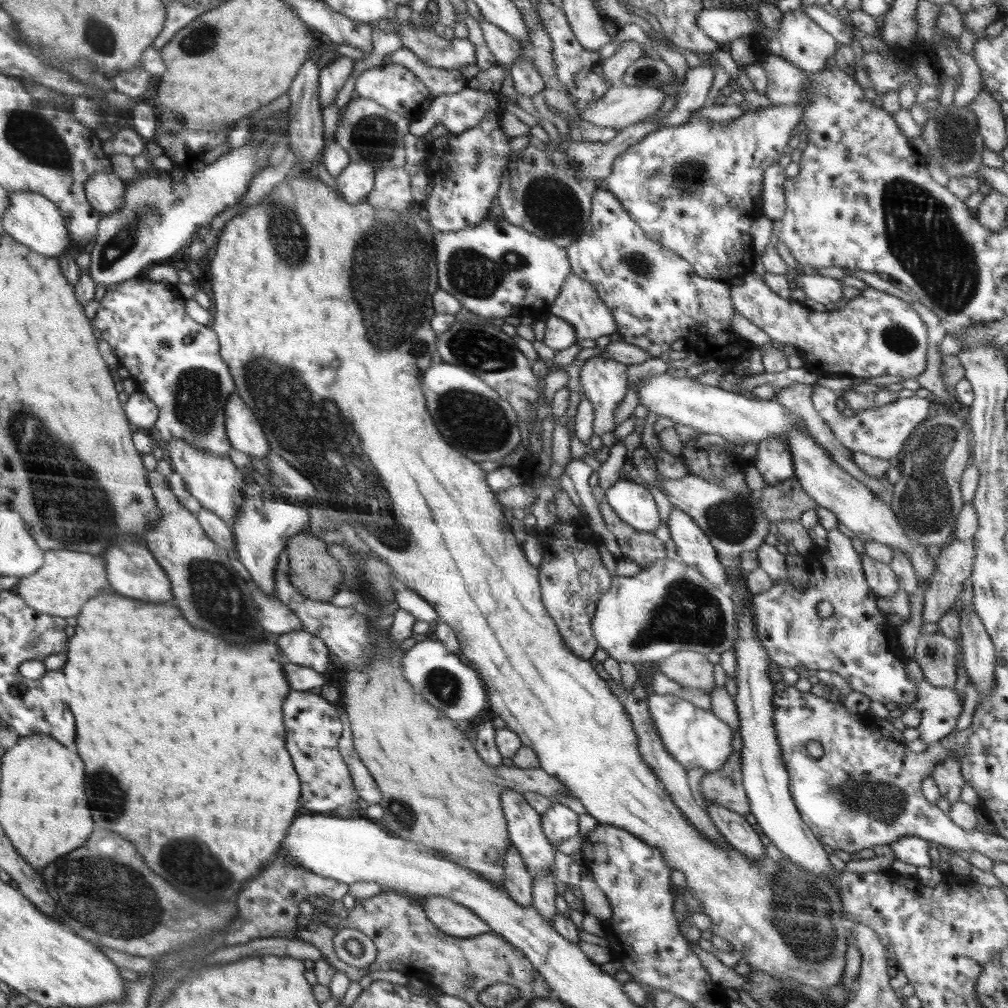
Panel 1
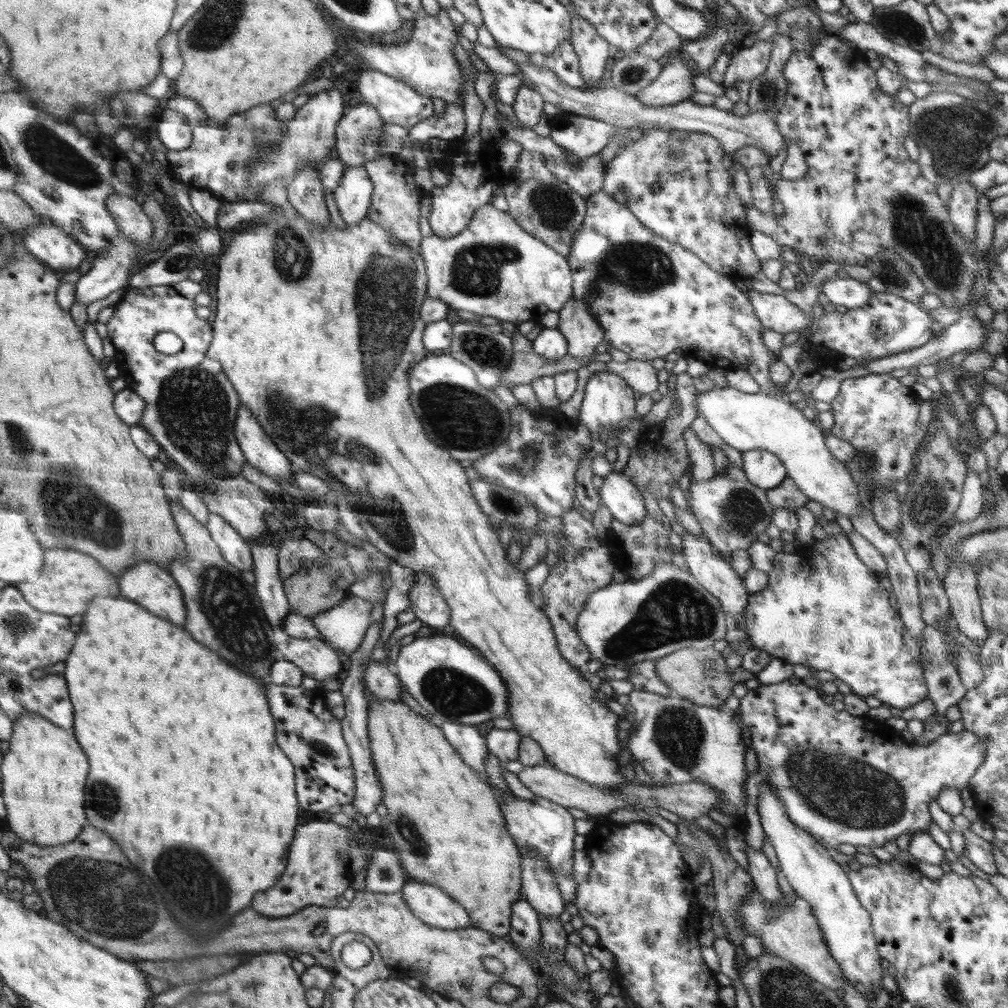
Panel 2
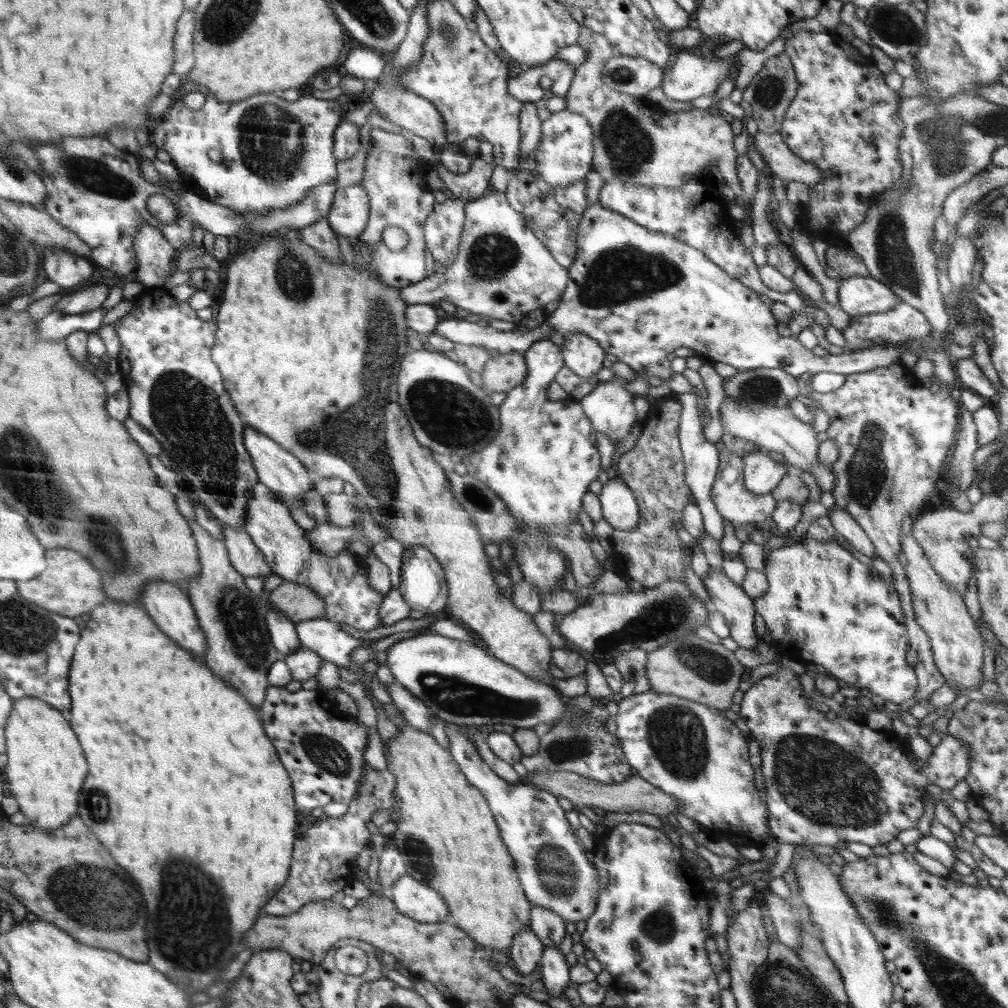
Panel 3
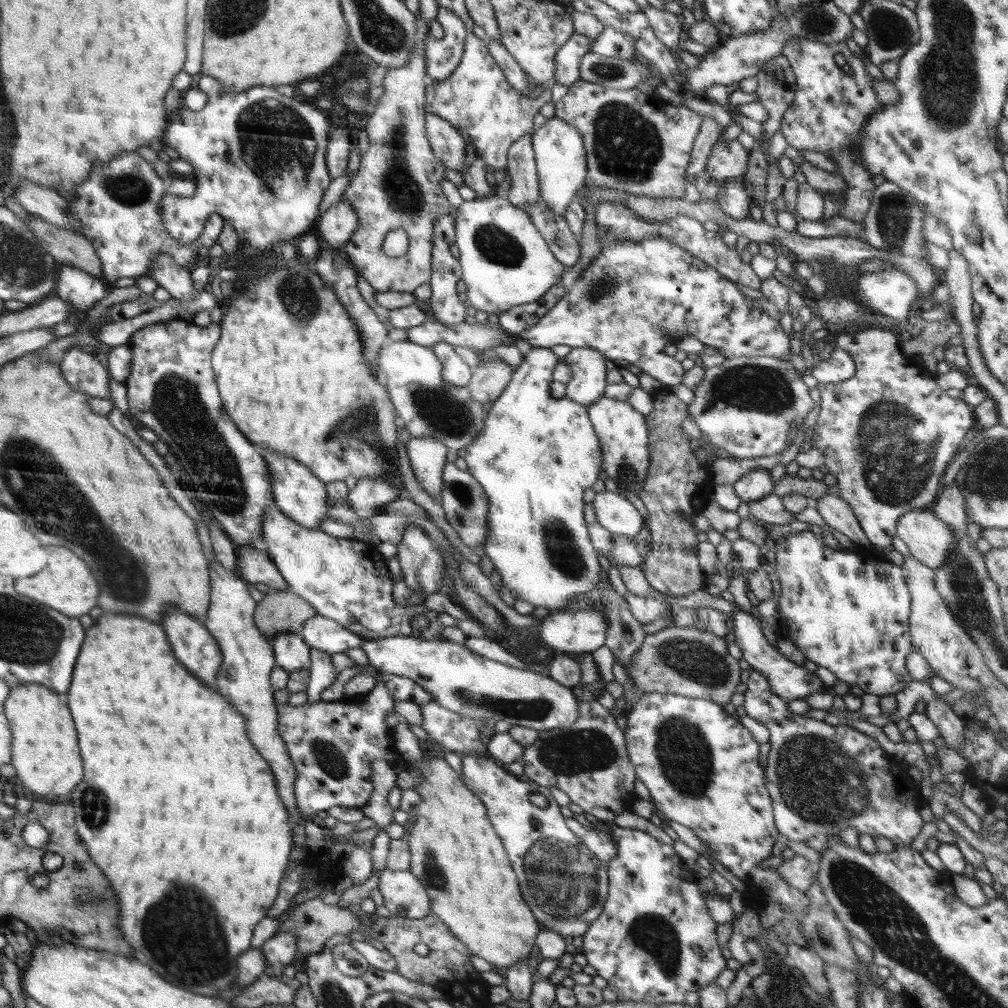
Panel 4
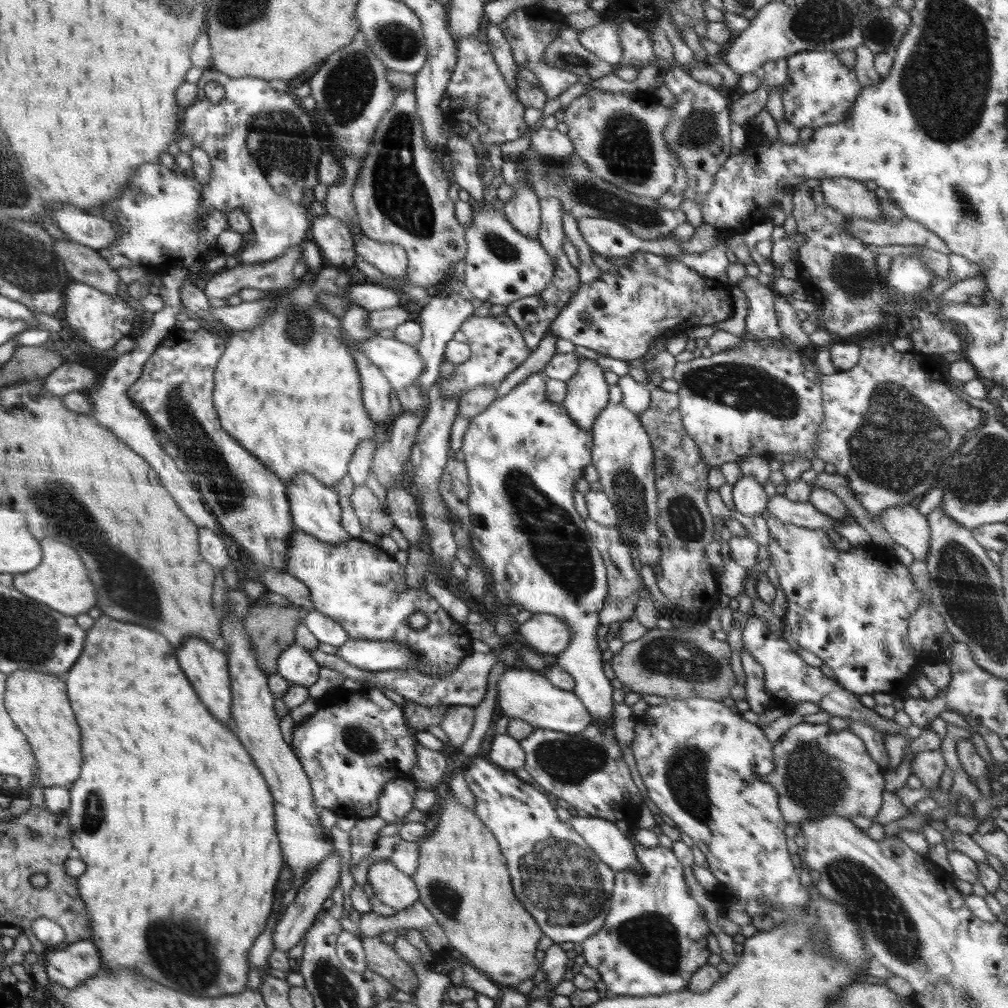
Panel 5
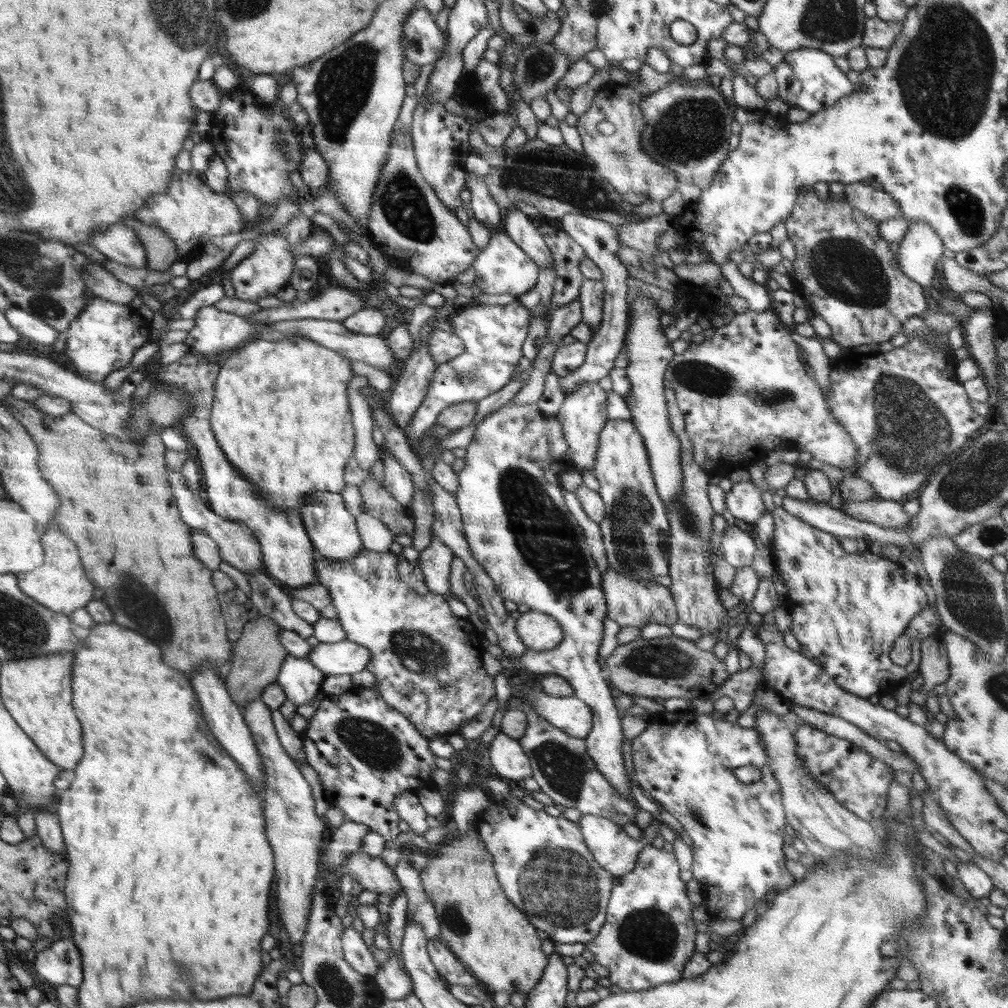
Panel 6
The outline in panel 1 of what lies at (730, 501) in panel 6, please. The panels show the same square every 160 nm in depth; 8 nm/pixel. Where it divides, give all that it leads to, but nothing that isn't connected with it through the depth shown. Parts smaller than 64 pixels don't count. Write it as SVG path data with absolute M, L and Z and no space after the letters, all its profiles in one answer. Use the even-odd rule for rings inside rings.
M768 437L758 445L753 464L760 472L767 486L777 485L780 481L790 479L795 475L792 455L788 443L780 437Z

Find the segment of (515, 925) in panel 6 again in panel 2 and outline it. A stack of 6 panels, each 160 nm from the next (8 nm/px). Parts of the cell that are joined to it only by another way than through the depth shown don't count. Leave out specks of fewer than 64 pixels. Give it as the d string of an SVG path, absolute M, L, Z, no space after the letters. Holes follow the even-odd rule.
M377 698L377 701L369 702L368 712L367 728L369 730L369 737L371 738L373 763L383 786L382 803L384 803L388 811L386 818L390 820L386 829L388 834L392 836L392 840L395 840L394 845L398 850L399 862L404 872L409 879L436 886L443 892L446 892L456 902L460 903L466 909L472 927L484 930L496 937L507 938L511 930L512 905L522 896L520 894L522 891L522 888L520 888L522 885L521 856L514 844L514 840L508 834L503 814L501 813L496 797L491 792L491 787L480 780L477 772L474 772L467 764L464 764L456 749L444 738L444 733L441 731L440 726L434 725L433 722L428 721L428 719L413 711L408 705L400 701L400 699L387 700L387 698Z

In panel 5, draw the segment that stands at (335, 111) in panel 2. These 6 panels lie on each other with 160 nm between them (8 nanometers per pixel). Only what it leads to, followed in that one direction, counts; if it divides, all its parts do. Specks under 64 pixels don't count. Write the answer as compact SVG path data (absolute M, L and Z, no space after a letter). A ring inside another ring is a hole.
M209 69L202 73L196 84L198 99L184 111L182 137L190 136L194 146L202 148L208 154L212 173L208 184L203 186L204 194L201 195L201 206L197 210L199 220L195 222L195 227L201 229L209 225L212 212L216 209L222 212L233 208L244 209L249 216L255 238L240 249L235 261L239 264L272 262L291 247L300 245L302 238L310 230L310 214L306 214L308 210L304 206L310 206L310 202L314 201L314 188L320 184L319 158L322 155L312 120L302 110L302 105L294 102L294 98L284 94L284 91L272 88L269 81L255 76L236 78ZM207 82L219 82L224 87L224 98L217 104L204 96Z

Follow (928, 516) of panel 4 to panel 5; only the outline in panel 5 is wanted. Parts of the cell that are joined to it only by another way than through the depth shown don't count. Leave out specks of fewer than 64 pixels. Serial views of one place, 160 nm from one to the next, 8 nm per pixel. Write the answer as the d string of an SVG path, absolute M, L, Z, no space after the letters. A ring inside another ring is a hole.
M916 505L883 510L876 522L895 544L909 550L914 559L925 560L930 548L930 526Z

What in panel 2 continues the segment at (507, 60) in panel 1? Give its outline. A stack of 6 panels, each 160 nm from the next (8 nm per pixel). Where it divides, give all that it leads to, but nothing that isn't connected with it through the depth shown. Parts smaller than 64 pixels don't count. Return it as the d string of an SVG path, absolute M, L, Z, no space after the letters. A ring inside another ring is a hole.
M498 44L496 50L500 50L504 56L517 62L524 78L542 95L544 102L550 102L566 113L576 113L625 129L639 127L648 131L650 128L658 127L668 131L705 132L716 137L723 154L732 154L744 146L757 146L764 154L774 157L778 156L785 144L785 138L780 134L776 121L769 112L750 112L748 115L738 116L730 110L721 110L714 105L700 105L691 101L691 98L663 107L643 105L634 95L626 94L614 86L586 90L574 88L560 80L549 68L532 64L527 52L498 47Z

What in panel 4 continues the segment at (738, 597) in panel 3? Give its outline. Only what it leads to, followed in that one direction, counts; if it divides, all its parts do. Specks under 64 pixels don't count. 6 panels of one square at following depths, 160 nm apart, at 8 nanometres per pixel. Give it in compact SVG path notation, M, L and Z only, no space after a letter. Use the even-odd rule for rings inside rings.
M734 609L732 613L733 628L735 630L735 643L742 651L742 658L748 662L750 669L755 669L760 672L770 683L770 690L780 698L783 698L788 703L796 698L805 698L810 694L816 694L821 690L828 689L830 693L835 694L833 689L827 687L817 675L809 673L801 665L796 665L793 661L784 657L780 652L766 639L762 633L760 620L754 617L751 613L742 611L741 609Z

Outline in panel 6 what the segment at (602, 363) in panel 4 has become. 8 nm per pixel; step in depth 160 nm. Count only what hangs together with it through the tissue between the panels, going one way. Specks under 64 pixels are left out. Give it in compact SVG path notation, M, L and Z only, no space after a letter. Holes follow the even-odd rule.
M582 383L574 393L566 395L560 411L555 415L562 425L564 440L568 443L568 459L572 461L573 468L579 473L588 470L592 473L594 457L598 451L598 438L602 427L608 420L607 414L607 393L600 387L599 383Z

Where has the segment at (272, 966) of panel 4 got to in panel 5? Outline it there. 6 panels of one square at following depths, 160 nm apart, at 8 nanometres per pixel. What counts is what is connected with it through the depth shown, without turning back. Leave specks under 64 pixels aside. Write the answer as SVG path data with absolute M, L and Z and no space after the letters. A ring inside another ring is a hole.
M339 853L328 855L326 859L320 861L319 867L315 868L307 882L298 889L294 902L287 906L286 912L284 912L272 932L272 940L276 949L288 952L290 948L303 941L308 928L311 928L317 920L318 914L322 912L324 902L331 897L332 889L339 885L341 862L342 858Z

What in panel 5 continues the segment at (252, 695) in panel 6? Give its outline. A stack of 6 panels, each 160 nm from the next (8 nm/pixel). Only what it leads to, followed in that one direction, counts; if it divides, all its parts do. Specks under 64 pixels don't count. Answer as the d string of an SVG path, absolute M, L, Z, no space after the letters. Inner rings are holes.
M270 603L266 606L258 604L249 608L246 616L243 618L243 625L246 628L246 634L250 637L251 650L255 652L256 661L260 664L260 669L270 677L277 674L279 665L279 656L291 644L296 642L295 630L298 624L302 623L304 613L300 612L300 606L282 607L277 603Z

